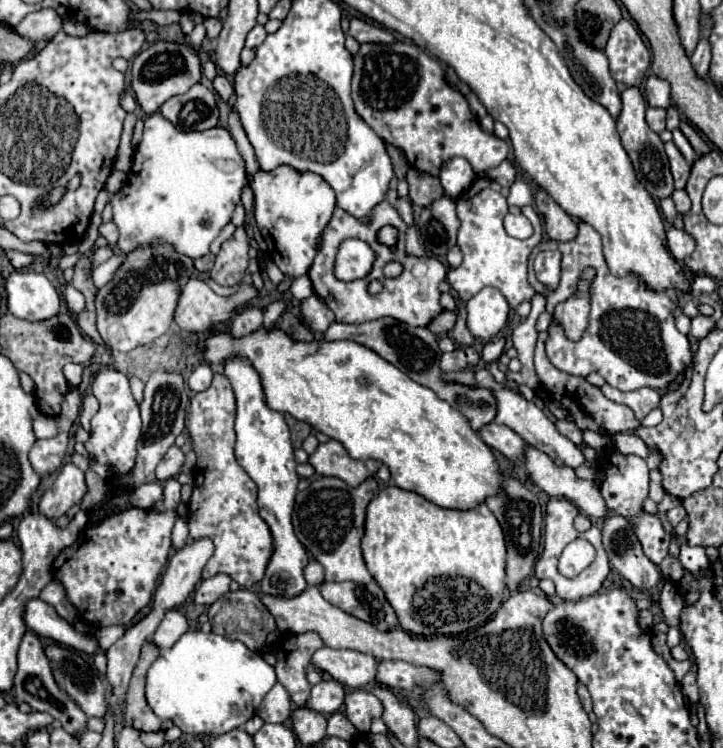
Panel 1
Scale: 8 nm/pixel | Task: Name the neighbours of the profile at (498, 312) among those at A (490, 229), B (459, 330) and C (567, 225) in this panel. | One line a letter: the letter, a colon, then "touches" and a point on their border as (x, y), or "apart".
A: touches (499, 292)
B: touches (466, 324)
C: apart

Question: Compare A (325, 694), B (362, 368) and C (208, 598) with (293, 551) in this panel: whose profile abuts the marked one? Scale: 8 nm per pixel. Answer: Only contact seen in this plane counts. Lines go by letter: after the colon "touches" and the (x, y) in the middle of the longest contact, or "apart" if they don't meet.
A: apart
B: touches (260, 377)
C: apart

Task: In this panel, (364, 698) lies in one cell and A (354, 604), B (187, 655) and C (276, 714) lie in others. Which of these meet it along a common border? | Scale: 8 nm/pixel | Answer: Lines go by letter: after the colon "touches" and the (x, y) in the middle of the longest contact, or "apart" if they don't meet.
A: apart
B: apart
C: apart

